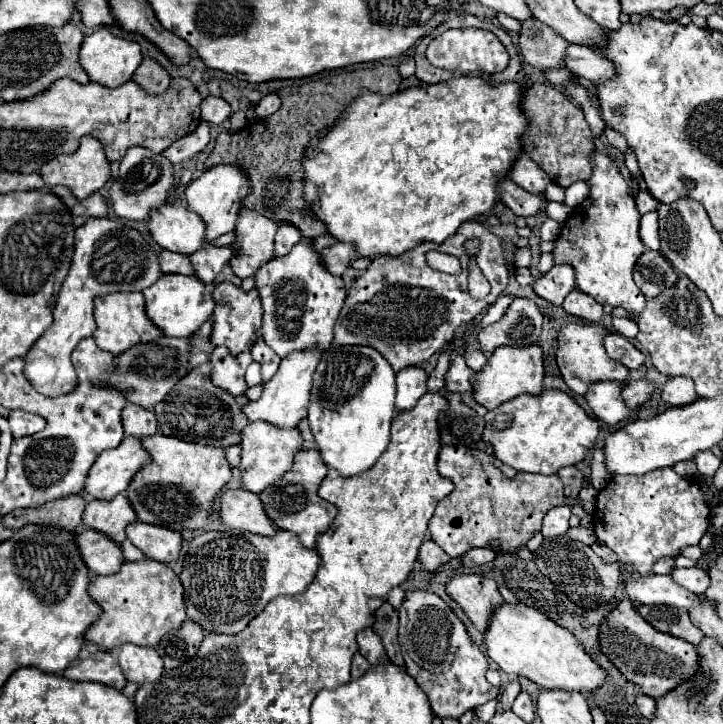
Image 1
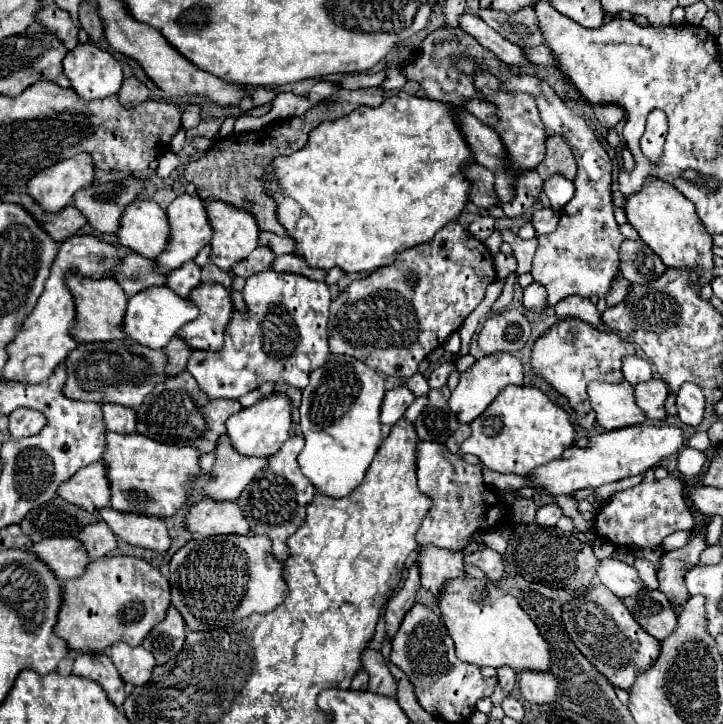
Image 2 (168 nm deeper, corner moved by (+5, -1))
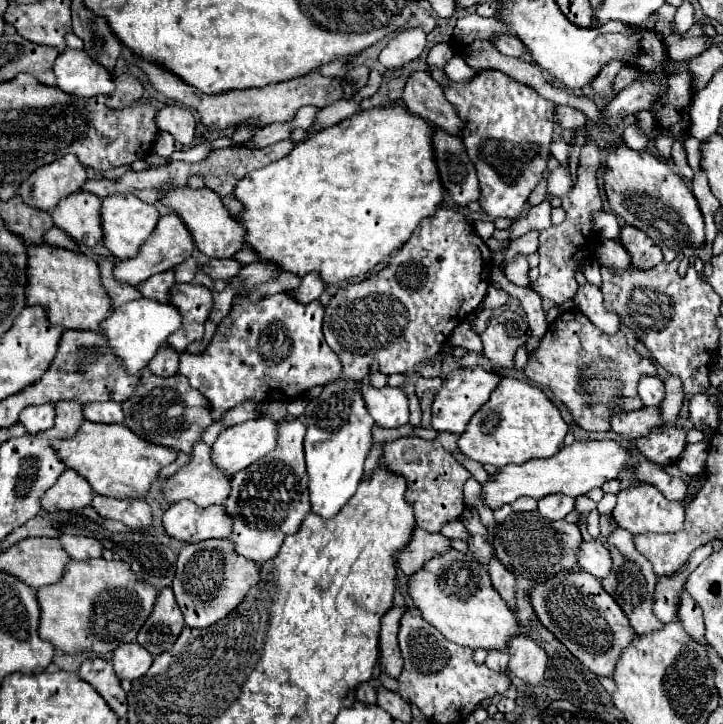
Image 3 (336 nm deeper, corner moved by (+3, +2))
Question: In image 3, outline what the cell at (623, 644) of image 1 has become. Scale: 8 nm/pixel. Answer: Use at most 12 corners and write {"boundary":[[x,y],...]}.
{"boundary":[[582,569],[534,583],[538,621],[596,675],[636,635]]}

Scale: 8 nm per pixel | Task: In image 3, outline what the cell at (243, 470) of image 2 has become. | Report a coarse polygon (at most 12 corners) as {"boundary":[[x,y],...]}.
{"boundary":[[210,445],[190,461],[162,485],[170,505],[224,505],[230,479],[210,461]]}

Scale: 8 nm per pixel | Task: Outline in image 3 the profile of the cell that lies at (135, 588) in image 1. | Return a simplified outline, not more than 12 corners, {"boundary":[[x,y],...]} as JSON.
{"boundary":[[70,561],[36,591],[68,655],[134,641],[158,595],[126,563]]}

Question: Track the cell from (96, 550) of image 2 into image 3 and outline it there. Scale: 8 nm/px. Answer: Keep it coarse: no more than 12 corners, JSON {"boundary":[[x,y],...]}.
{"boundary":[[62,535],[70,559],[100,557],[102,545],[92,537]]}

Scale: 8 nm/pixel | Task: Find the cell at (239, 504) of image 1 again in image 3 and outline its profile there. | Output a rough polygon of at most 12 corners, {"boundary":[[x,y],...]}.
{"boundary":[[178,501],[162,515],[182,543],[226,539],[232,519],[222,505]]}

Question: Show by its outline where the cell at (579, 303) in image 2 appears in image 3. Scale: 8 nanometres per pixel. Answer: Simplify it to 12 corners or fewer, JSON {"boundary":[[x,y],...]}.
{"boundary":[[580,285],[574,305],[604,333],[620,317],[604,307],[596,285]]}

